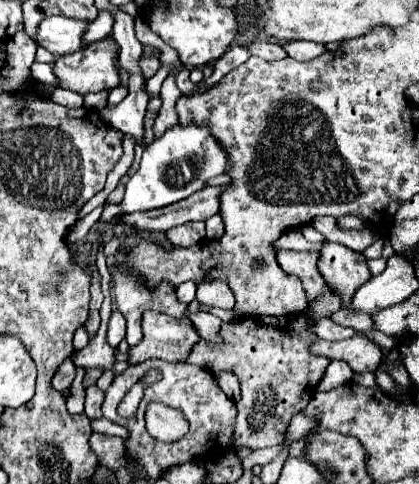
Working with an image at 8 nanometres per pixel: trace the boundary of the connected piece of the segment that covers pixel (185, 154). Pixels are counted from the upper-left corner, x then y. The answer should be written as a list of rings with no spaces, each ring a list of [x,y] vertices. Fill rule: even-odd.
[[[190,122],[188,126],[176,124],[176,126],[168,128],[160,138],[156,138],[152,144],[146,146],[146,150],[142,154],[140,170],[126,184],[126,194],[124,194],[122,204],[105,206],[99,223],[108,222],[117,215],[142,212],[142,210],[154,210],[154,208],[162,208],[162,206],[174,204],[178,200],[184,200],[190,194],[202,190],[210,178],[224,174],[226,166],[228,166],[228,154],[222,150],[222,144],[210,134],[210,128],[206,124],[196,124],[196,122]],[[184,158],[194,162],[196,176],[186,186],[174,186],[174,184],[168,182],[170,164],[176,164],[176,162],[180,162]]]

